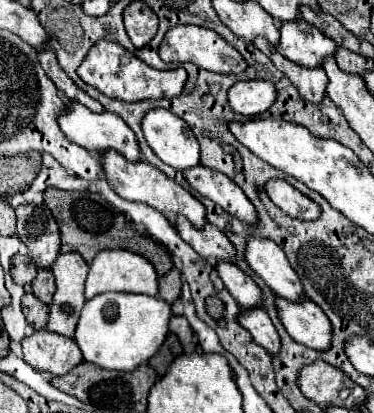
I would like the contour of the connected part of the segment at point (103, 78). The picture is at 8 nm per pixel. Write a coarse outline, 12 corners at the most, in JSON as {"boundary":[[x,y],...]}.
{"boundary":[[97,41],[77,75],[127,103],[181,95],[187,71],[159,71]]}

